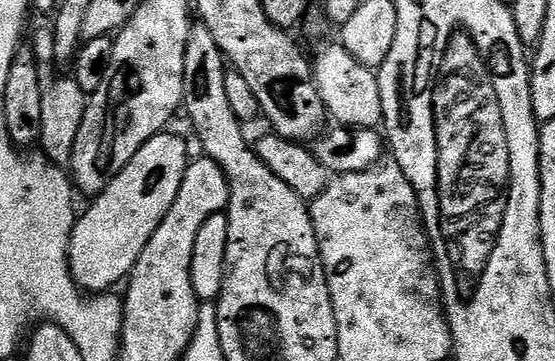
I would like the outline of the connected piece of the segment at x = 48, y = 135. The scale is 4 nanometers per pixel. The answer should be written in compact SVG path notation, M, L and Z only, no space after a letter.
M53 28L38 29L34 33L32 48L38 60L38 69L42 72L45 84L42 87L42 102L40 103L40 142L41 152L53 165L69 166L70 156L76 143L76 135L80 131L80 123L86 114L88 94L72 79L66 81L50 81L54 75L56 62L54 60Z

